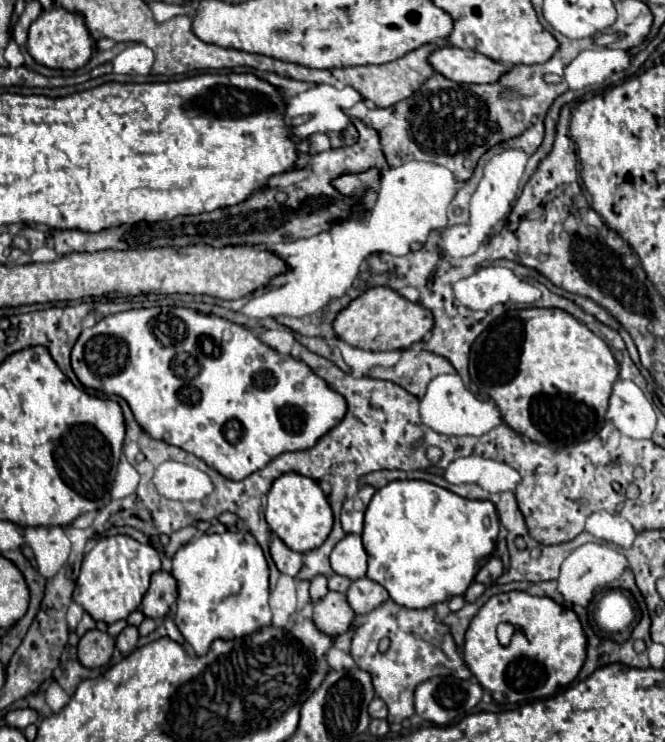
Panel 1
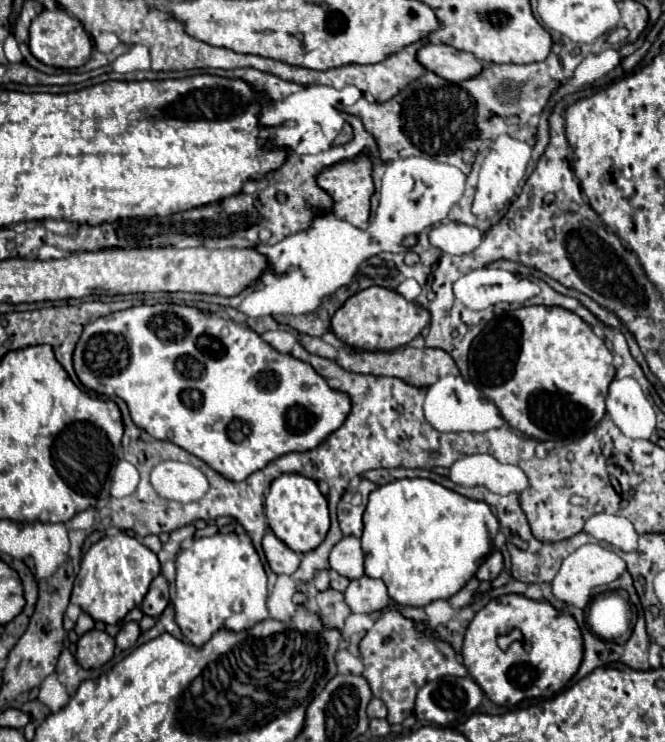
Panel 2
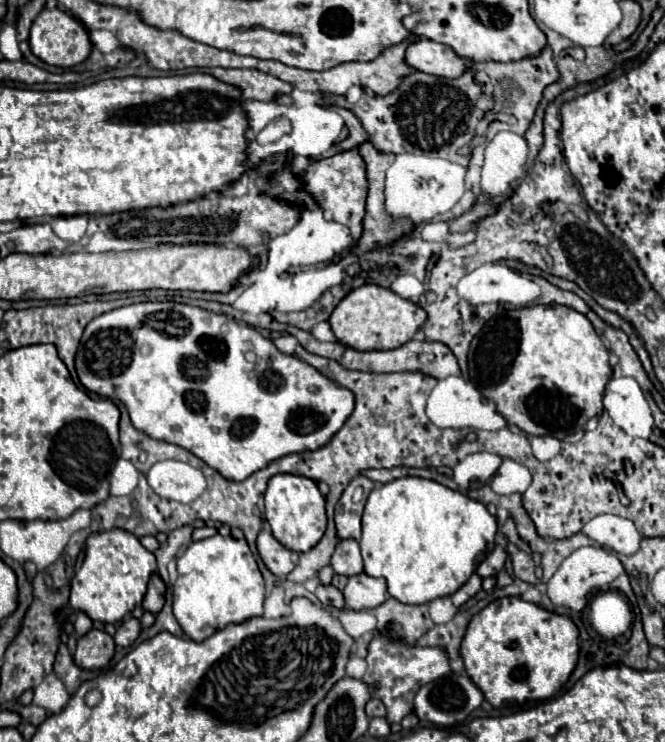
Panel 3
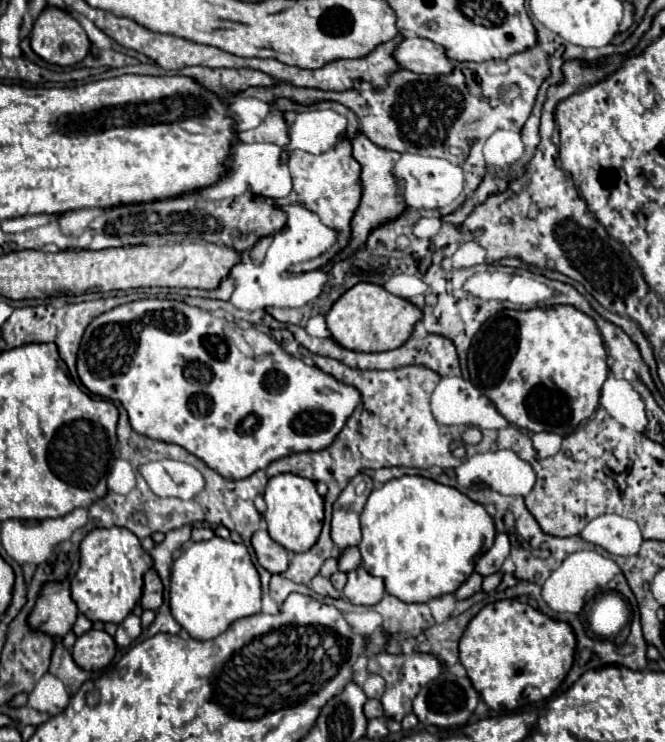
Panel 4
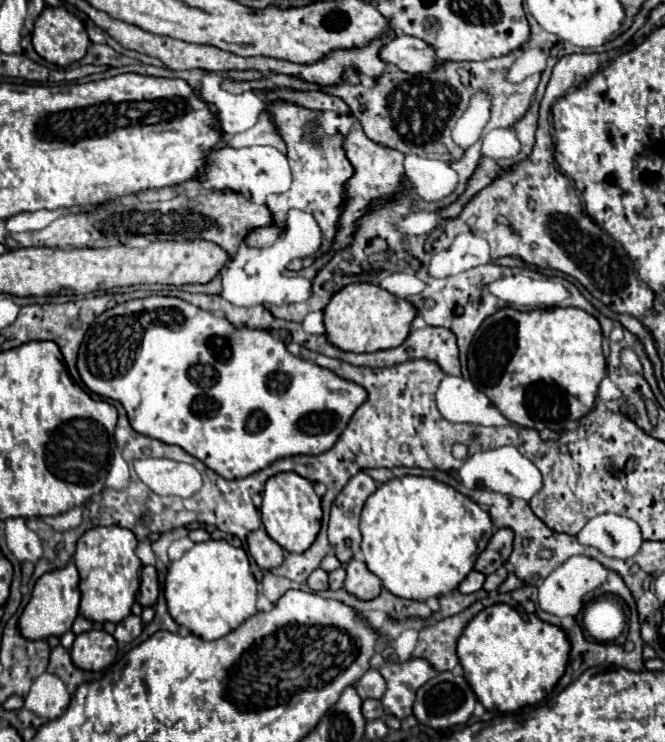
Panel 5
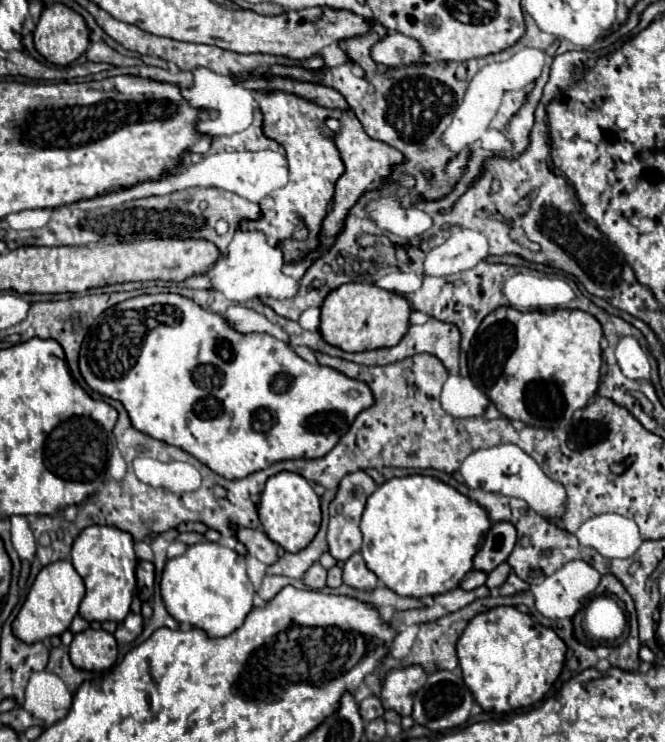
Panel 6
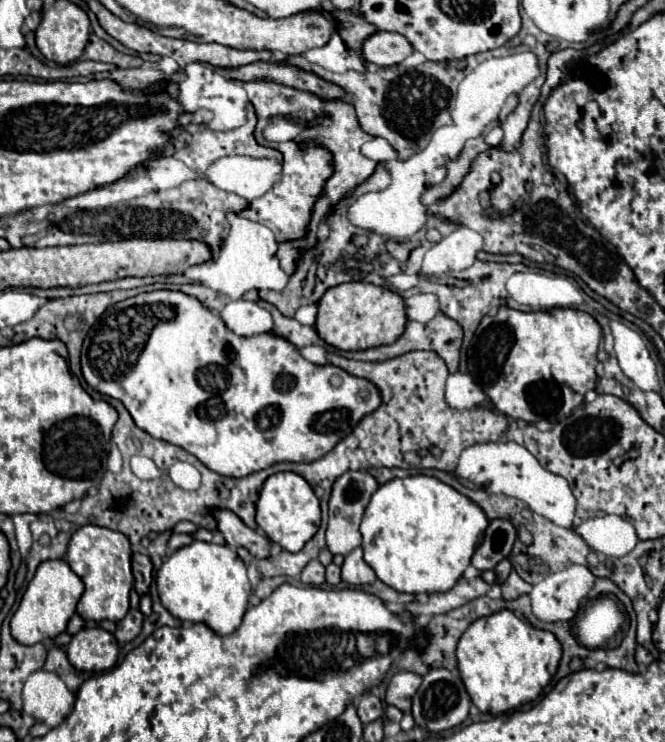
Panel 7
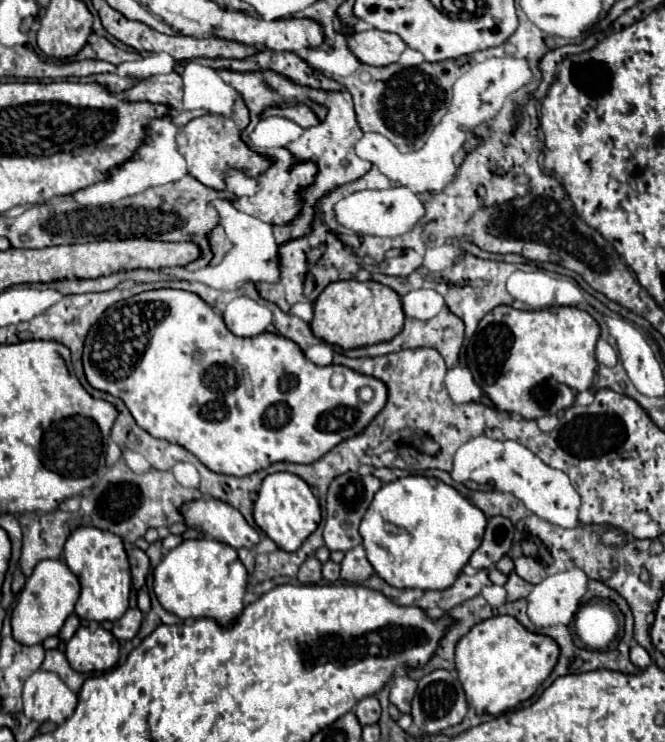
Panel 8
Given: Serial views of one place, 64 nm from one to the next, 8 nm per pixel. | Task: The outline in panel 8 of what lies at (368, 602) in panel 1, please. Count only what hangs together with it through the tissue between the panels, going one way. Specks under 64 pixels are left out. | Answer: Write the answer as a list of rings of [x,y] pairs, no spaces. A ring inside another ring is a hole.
[[[356,546],[356,548],[348,550],[340,566],[342,566],[342,574],[340,574],[342,580],[346,580],[350,584],[362,584],[364,580],[374,576],[374,568],[366,560],[366,554],[364,554],[362,546]]]

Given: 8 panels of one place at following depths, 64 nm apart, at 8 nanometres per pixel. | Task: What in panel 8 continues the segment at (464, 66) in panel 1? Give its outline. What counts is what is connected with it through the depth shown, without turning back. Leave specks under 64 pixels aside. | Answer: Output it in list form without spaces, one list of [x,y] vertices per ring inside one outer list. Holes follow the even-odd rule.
[[[376,28],[346,36],[356,58],[368,66],[388,66],[398,62],[400,54],[408,48],[400,36]]]

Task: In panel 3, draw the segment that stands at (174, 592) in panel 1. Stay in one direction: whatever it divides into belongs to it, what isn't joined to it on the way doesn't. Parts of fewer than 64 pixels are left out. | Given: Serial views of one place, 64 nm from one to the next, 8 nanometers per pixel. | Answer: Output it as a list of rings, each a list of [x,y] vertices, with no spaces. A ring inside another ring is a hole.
[[[152,574],[142,606],[144,606],[144,610],[148,610],[152,614],[158,614],[162,610],[164,602],[166,602],[166,584],[160,578],[160,574]]]

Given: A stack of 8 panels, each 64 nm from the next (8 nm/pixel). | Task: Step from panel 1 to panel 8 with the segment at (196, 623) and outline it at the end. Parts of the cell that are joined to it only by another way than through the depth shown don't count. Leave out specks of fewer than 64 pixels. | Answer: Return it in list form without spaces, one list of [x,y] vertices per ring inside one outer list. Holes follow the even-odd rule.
[[[184,540],[154,568],[154,592],[158,602],[178,618],[212,618],[222,628],[232,628],[244,610],[248,572],[236,550],[216,540]]]

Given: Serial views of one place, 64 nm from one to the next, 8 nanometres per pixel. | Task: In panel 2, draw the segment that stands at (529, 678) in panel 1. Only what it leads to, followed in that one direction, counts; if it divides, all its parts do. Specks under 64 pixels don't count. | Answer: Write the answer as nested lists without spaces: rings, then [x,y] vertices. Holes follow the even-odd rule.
[[[504,594],[500,598],[492,598],[472,618],[462,648],[464,666],[470,676],[498,706],[516,706],[524,700],[556,696],[578,672],[582,654],[582,634],[574,616],[558,612],[548,600],[530,600],[524,594]],[[512,628],[520,628],[524,638],[514,642],[508,650],[500,650],[496,634],[506,634]]]

